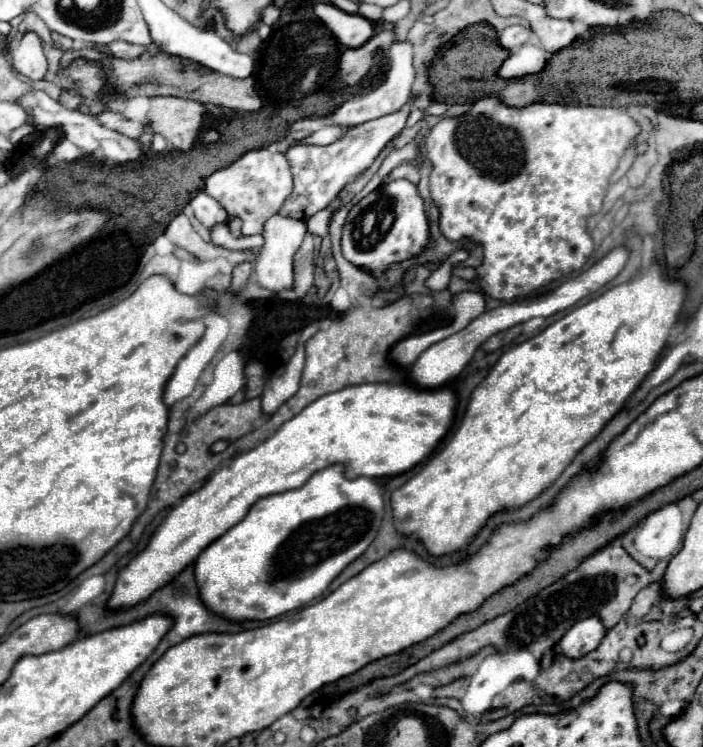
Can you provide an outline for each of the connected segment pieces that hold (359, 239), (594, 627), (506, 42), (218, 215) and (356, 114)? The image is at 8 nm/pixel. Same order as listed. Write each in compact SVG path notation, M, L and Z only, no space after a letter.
M407 179L387 181L363 197L351 211L343 227L343 255L357 267L383 271L387 265L419 255L429 245L429 221L417 185Z
M587 617L577 621L561 639L561 649L567 657L583 657L583 653L593 651L605 637L605 627L599 617Z
M505 29L499 33L499 43L505 49L515 49L533 37L531 29Z
M199 191L191 199L191 209L205 227L211 227L215 223L225 223L227 219L227 213L223 213L223 209L219 209L219 203L213 197L209 197L205 191Z
M395 43L387 57L389 57L389 73L385 77L385 83L375 87L373 91L369 91L365 97L351 97L349 101L345 101L341 107L337 107L331 115L327 115L325 119L333 125L359 125L359 123L365 123L365 121L371 121L371 119L379 119L379 117L385 117L389 113L395 113L399 111L405 103L407 103L407 97L411 93L411 85L413 85L413 79L415 79L415 69L413 69L413 57L407 50L411 50L412 46L408 43Z

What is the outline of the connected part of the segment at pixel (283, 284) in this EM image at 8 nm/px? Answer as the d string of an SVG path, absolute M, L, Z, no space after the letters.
M281 215L271 217L271 221L267 221L263 237L265 237L265 245L261 247L259 259L255 261L255 275L261 287L271 289L271 291L283 291L283 289L293 289L293 255L297 253L303 237L307 233L307 227L303 221L295 221L295 219L287 219Z

